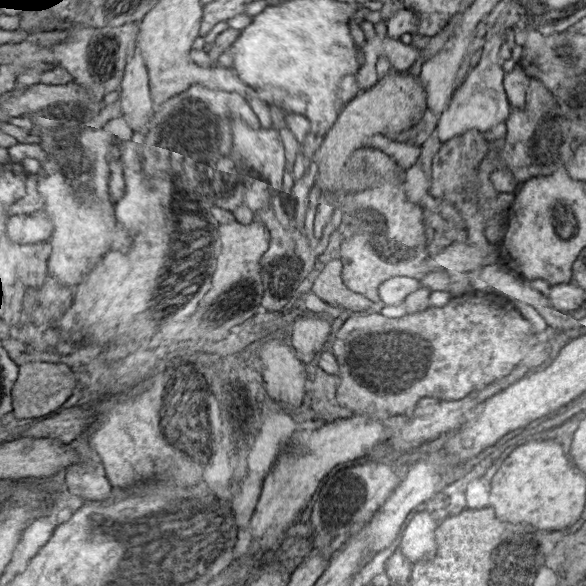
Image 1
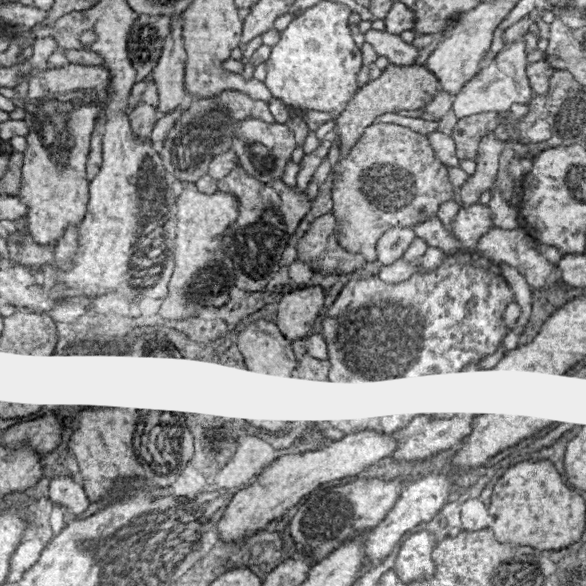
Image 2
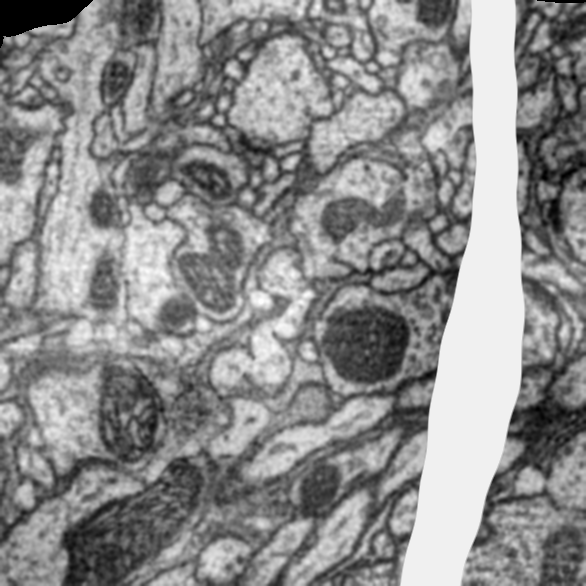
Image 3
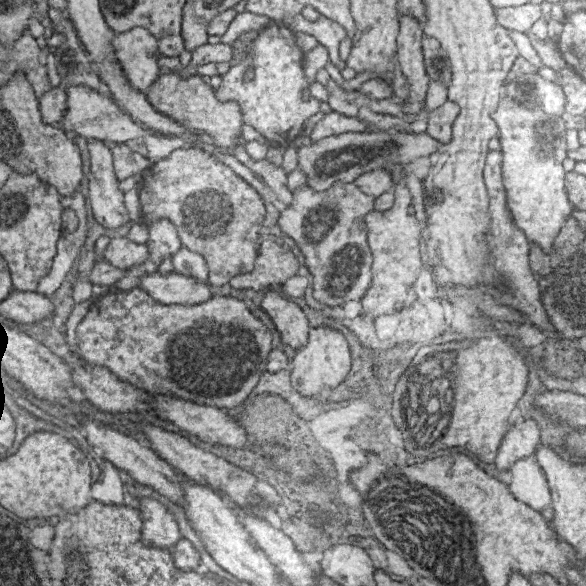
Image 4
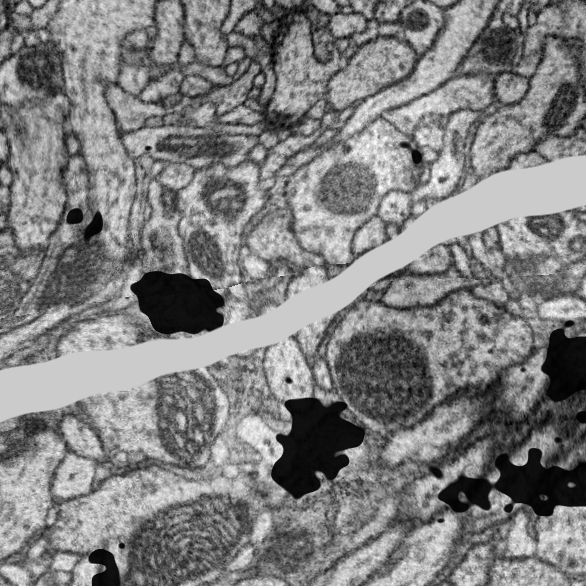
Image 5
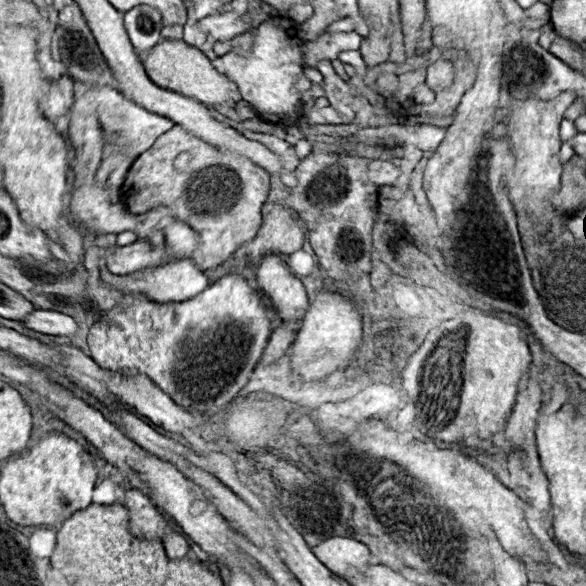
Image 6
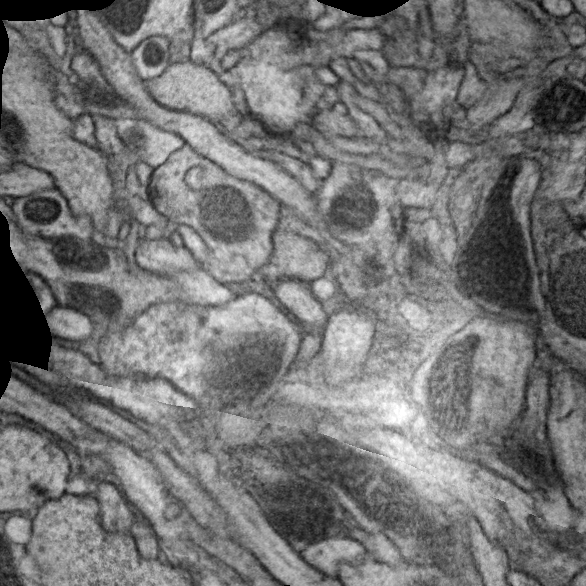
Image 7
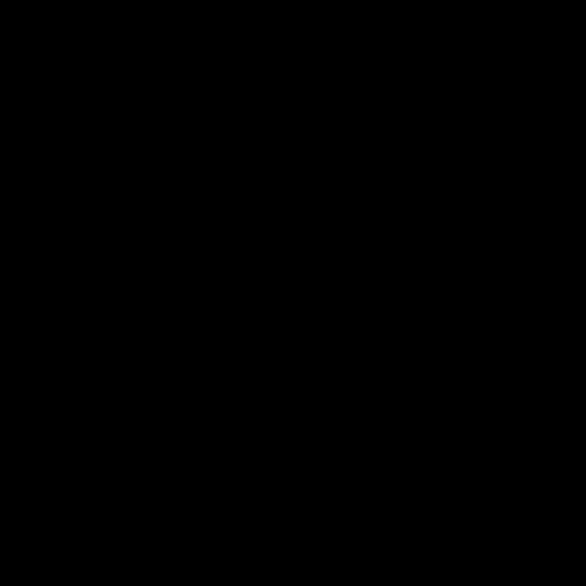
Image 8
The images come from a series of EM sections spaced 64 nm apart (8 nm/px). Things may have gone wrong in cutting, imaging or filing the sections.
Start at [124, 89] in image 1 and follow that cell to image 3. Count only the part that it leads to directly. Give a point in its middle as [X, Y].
[135, 102]

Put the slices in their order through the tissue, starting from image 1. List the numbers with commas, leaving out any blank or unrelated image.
1, 2, 3, 4, 5, 6, 7

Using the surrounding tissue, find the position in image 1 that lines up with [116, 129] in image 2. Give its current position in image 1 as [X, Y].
[131, 148]

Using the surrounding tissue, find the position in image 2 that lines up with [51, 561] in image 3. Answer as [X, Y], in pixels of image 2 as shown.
[83, 578]

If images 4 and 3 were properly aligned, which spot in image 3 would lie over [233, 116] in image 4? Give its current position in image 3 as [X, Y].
[320, 126]

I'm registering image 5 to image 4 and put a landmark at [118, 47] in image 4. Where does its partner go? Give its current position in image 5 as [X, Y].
[446, 21]

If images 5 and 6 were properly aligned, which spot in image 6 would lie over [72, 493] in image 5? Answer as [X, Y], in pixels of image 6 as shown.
[528, 496]

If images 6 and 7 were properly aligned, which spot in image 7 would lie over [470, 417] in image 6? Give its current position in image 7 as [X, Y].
[480, 424]

